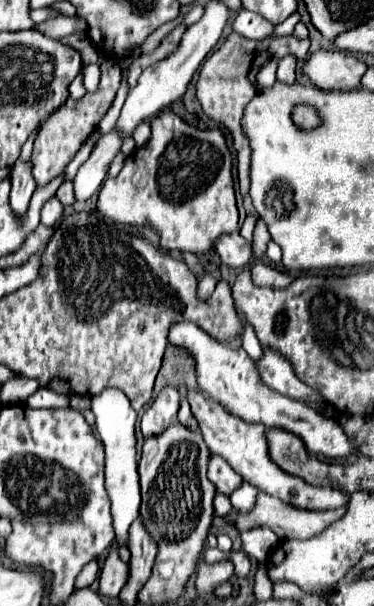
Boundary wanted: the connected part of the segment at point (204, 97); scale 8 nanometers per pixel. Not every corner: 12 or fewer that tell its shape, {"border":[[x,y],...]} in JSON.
{"border":[[230,34],[206,60],[196,98],[226,126],[238,186],[250,188],[250,146],[240,118],[272,56],[308,56],[308,38]]}

